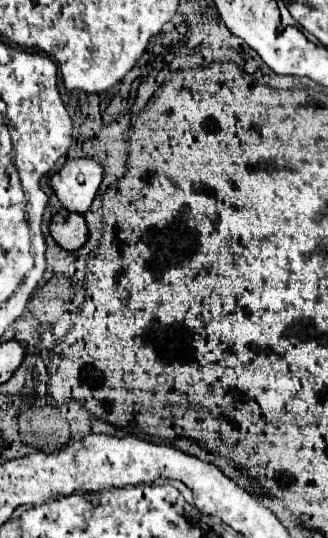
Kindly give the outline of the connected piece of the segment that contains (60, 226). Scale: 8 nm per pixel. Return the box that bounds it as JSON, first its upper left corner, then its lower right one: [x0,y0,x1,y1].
[49,209,89,251]

